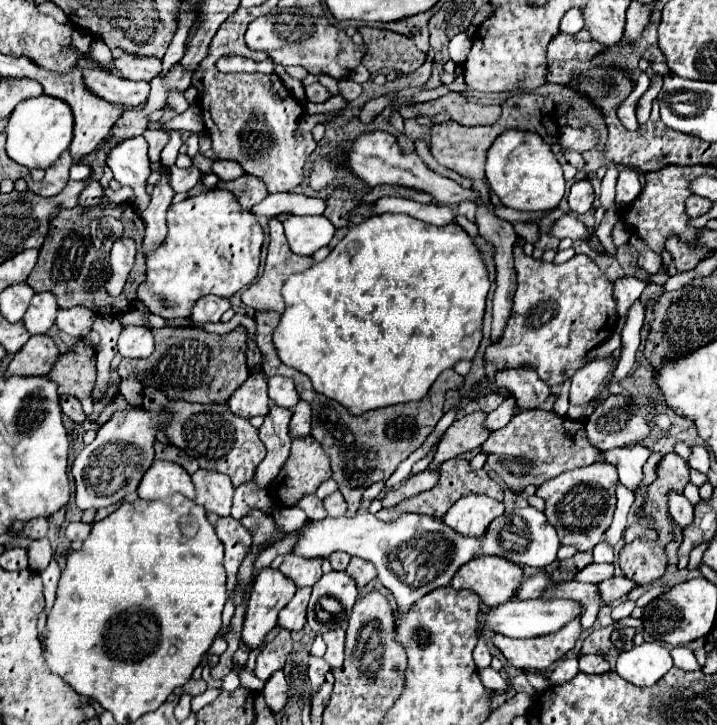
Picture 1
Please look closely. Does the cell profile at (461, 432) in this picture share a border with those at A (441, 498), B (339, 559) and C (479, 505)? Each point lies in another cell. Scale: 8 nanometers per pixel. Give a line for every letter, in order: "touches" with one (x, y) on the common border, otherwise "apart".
A: touches (449, 459)
B: apart
C: apart

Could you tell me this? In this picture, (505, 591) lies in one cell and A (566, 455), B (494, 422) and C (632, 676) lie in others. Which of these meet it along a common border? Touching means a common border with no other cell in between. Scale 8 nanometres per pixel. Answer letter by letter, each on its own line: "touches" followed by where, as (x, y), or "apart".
A: apart
B: apart
C: apart

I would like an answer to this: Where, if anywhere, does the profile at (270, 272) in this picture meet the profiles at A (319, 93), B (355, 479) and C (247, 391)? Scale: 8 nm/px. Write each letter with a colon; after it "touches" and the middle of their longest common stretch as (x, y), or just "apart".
A: apart
B: touches (268, 310)
C: apart

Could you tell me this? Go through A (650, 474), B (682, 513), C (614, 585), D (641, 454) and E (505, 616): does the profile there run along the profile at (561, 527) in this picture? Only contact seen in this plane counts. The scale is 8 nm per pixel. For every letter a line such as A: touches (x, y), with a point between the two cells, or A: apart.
A: apart
B: apart
C: apart
D: touches (615, 467)
E: apart

